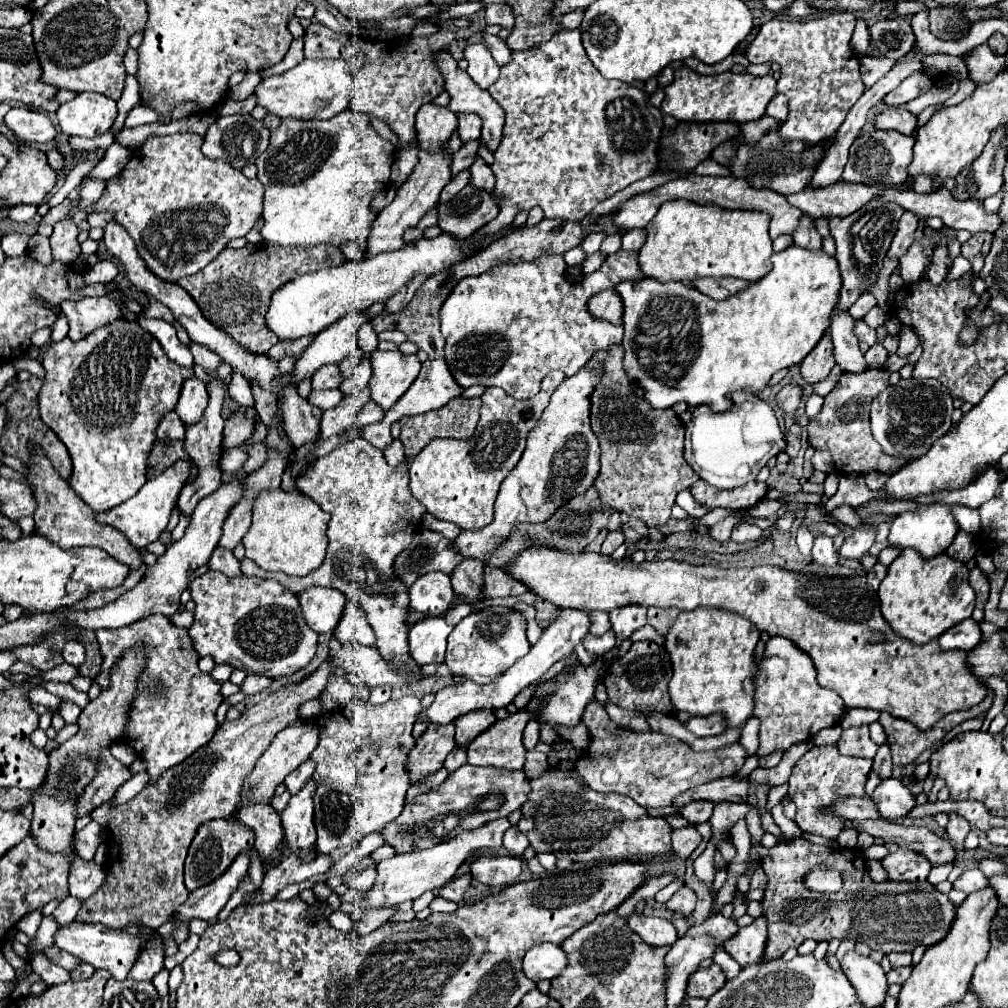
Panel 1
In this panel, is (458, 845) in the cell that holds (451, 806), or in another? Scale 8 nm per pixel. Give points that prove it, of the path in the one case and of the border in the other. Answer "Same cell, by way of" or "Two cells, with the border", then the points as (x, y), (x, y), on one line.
Two cells, with the border (396, 854), (412, 852), (414, 849), (424, 850), (432, 848), (436, 843), (450, 840), (459, 832), (474, 830), (497, 818), (508, 817)

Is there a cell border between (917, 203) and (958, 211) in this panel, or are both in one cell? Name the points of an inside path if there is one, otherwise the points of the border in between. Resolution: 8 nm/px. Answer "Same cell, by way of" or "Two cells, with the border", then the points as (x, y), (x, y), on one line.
Same cell, by way of (938, 203)

